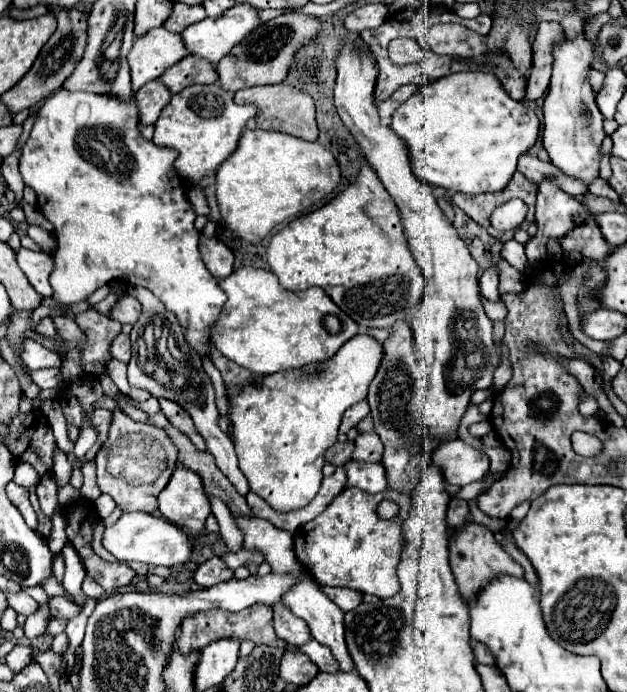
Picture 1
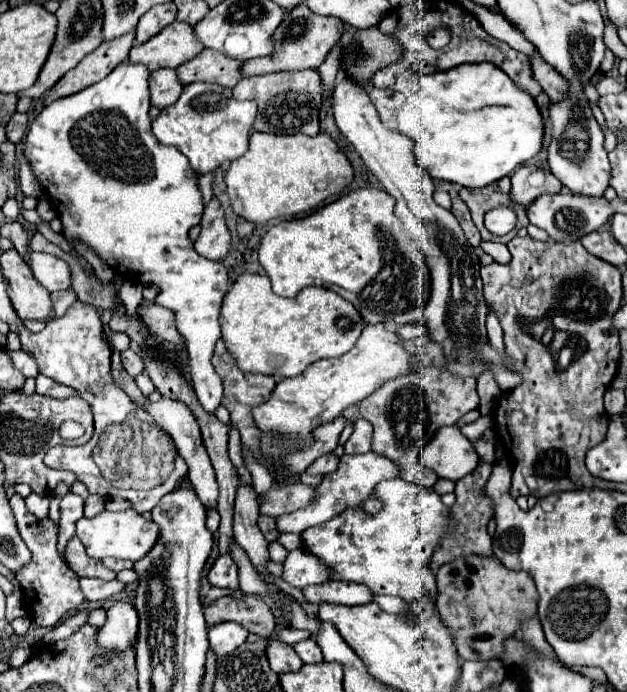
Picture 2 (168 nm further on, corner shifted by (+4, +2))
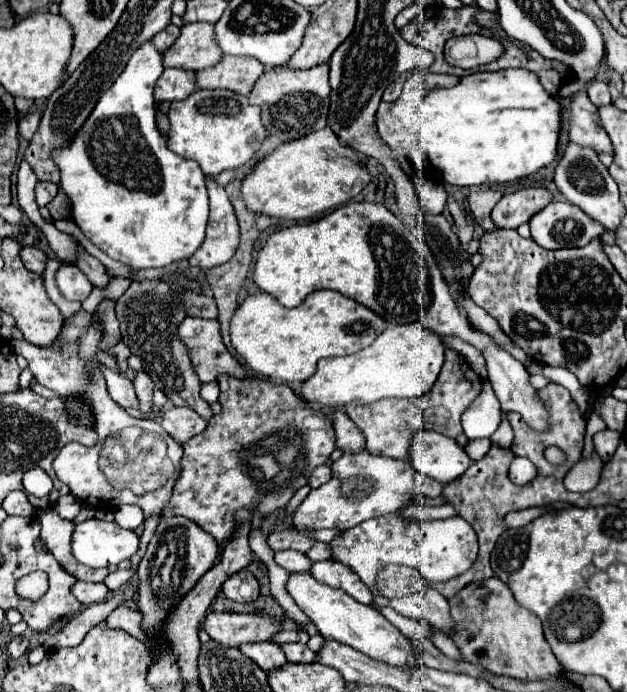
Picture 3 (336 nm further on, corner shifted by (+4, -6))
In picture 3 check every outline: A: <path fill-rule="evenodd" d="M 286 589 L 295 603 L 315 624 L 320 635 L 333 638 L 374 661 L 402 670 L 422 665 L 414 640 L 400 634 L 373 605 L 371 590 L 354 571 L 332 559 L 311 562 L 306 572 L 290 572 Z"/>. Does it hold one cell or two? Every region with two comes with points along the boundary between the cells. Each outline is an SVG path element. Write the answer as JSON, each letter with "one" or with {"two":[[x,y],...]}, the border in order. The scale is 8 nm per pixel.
{"A":{"two":[[306,571],[317,581],[338,588],[359,602],[372,605]]}}

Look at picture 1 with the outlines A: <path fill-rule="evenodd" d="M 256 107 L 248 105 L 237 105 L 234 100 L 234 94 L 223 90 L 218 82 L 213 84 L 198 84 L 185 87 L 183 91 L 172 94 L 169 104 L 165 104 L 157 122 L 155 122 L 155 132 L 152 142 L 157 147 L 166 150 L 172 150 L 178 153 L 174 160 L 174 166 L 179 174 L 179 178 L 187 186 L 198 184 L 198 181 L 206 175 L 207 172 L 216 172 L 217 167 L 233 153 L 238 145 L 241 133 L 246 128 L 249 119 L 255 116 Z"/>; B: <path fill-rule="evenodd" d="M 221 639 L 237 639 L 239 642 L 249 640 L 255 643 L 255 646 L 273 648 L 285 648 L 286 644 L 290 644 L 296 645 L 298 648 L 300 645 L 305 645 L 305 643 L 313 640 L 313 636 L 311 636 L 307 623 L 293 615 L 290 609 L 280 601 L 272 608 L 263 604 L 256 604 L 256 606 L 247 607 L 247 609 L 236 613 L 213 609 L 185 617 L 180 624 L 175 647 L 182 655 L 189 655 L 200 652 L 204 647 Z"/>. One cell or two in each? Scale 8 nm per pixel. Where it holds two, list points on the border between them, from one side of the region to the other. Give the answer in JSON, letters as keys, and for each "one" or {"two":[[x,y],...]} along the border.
{"A":"one","B":{"two":[[272,607],[274,632],[285,644]]}}

